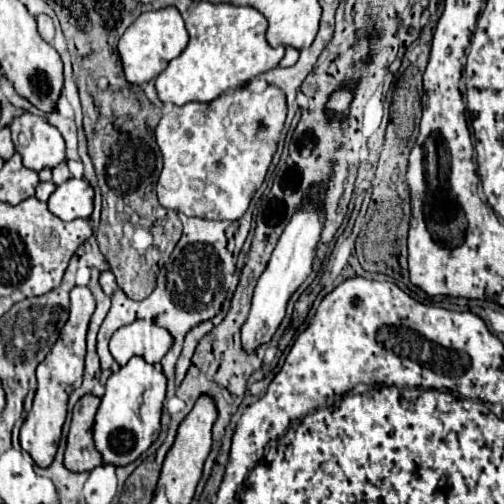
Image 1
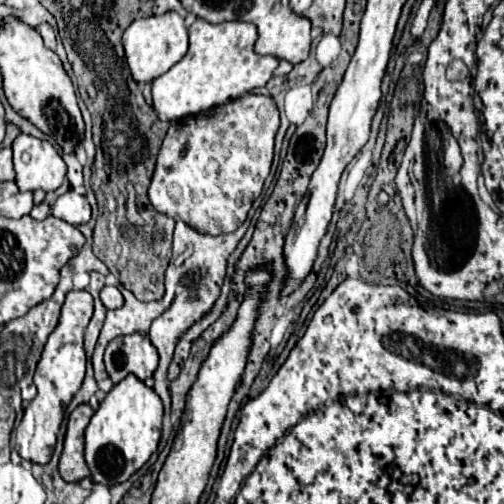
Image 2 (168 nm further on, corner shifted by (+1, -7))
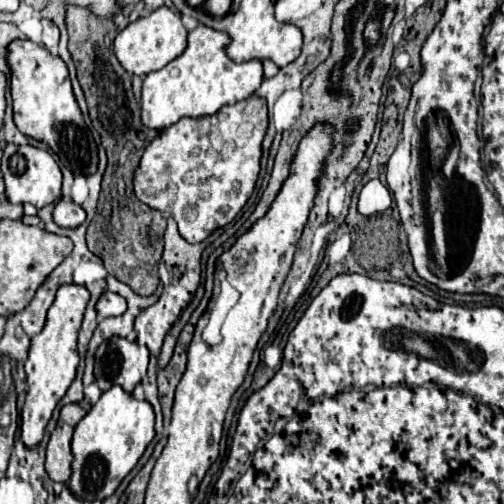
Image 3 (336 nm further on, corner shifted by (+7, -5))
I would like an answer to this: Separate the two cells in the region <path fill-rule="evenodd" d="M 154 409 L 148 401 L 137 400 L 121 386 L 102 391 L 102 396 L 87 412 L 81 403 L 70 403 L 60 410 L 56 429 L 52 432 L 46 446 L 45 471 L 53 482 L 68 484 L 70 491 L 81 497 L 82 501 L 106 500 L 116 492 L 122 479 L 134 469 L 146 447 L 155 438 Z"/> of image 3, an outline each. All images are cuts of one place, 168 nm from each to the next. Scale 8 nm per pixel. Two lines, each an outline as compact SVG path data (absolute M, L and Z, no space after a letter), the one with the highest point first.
M121 386L102 391L102 396L78 422L73 432L72 474L67 483L70 491L76 497L81 497L82 501L103 502L112 496L155 438L154 415L154 409L148 401L137 400Z
M81 403L67 404L60 410L56 429L52 432L46 446L45 471L53 482L67 484L70 479L73 461L71 440L76 425L86 414L87 411Z

